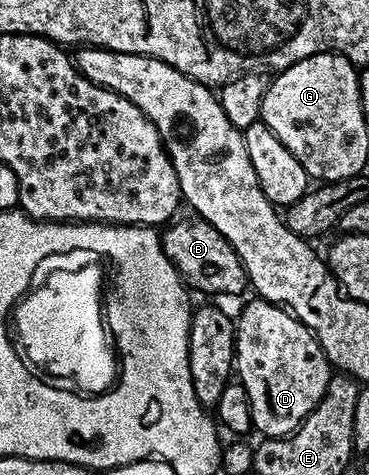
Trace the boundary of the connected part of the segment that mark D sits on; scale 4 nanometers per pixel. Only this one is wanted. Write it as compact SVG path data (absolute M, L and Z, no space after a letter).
M254 297L251 298L251 300L251 303L243 309L242 316L237 316L236 319L236 375L248 393L248 401L250 402L250 408L252 409L252 421L254 422L253 430L255 432L259 431L259 436L262 437L291 435L291 433L297 431L298 426L313 413L314 406L316 406L324 397L326 386L330 384L332 368L329 361L326 359L324 349L316 341L316 337L297 319L297 317L295 317L294 314L292 314L291 311L286 310L284 307L277 307L276 304L270 303L267 299Z

